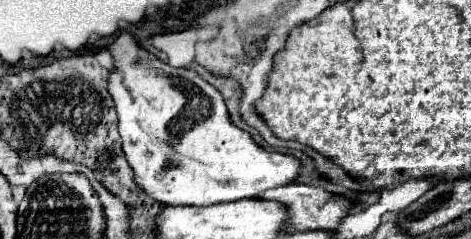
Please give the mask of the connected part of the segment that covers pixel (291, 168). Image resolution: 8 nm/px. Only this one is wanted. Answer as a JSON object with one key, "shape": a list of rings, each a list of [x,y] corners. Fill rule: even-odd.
{"shape":[[[122,32],[108,50],[116,58],[114,70],[108,76],[108,90],[118,110],[122,150],[134,172],[134,184],[144,190],[144,194],[152,196],[152,200],[164,206],[212,206],[252,198],[258,192],[286,186],[296,178],[300,162],[288,154],[266,152],[250,134],[236,128],[228,120],[222,94],[196,72],[164,64],[154,54],[140,48],[132,34],[126,32]]]}

